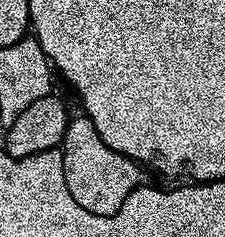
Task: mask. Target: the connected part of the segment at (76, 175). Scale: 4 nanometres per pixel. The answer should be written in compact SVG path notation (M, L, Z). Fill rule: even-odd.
M84 114L75 115L64 130L62 139L62 159L60 161L60 180L68 186L68 194L83 206L106 204L107 213L120 210L131 199L142 180L143 169L124 154L112 150L96 130L96 126Z

